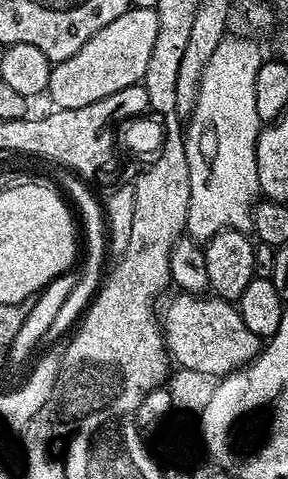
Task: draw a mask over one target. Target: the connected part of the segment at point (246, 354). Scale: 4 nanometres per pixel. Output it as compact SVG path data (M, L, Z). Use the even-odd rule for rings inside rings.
M180 292L163 308L160 321L167 353L181 368L198 372L201 377L226 377L254 361L262 340L244 325L237 307L217 296Z

